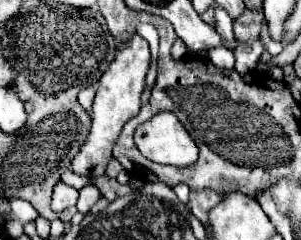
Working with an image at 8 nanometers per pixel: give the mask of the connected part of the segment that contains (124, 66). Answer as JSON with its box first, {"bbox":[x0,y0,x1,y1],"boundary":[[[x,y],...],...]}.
{"bbox":[71,36,151,176],"boundary":[[[133,36],[125,48],[117,50],[115,60],[111,62],[109,70],[101,76],[97,94],[93,98],[93,108],[91,108],[91,130],[87,134],[87,140],[71,160],[71,170],[81,176],[101,176],[111,160],[111,148],[115,140],[119,138],[125,122],[133,116],[139,114],[141,108],[141,94],[145,90],[145,76],[149,70],[151,54],[149,54],[149,44],[141,36]]]}

